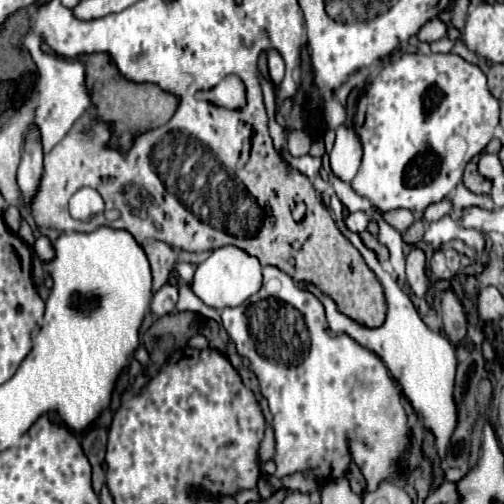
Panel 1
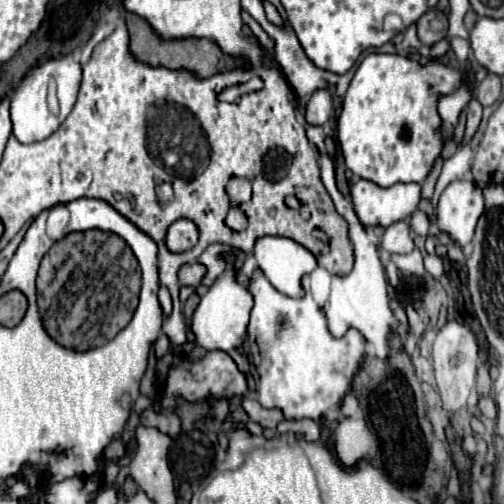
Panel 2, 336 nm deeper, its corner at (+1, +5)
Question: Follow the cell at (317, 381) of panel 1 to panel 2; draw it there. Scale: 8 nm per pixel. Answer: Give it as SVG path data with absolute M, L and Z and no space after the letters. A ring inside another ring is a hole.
M259 268L253 270L247 290L253 294L255 304L251 308L247 337L243 342L245 350L251 356L251 362L257 370L257 400L263 408L281 408L285 420L303 420L311 418L319 424L333 424L339 416L341 400L351 392L353 376L365 362L365 338L361 332L351 330L351 342L339 342L327 330L325 314L309 292L309 276L303 278L303 298L291 298L277 292Z

